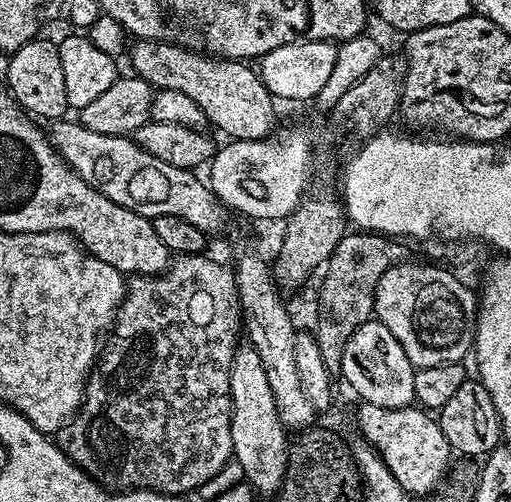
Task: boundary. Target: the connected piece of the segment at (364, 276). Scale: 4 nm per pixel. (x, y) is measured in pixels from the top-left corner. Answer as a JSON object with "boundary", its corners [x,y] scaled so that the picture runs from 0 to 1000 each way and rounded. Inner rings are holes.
{"boundary":[[[712,460],[677,462],[658,486],[632,536],[636,548],[624,576],[616,653],[624,699],[646,747],[665,745],[679,675],[687,675],[687,667],[695,667],[695,659],[732,629],[732,588],[742,556],[767,530],[791,526],[802,514],[791,488],[791,482],[753,466]]]}

